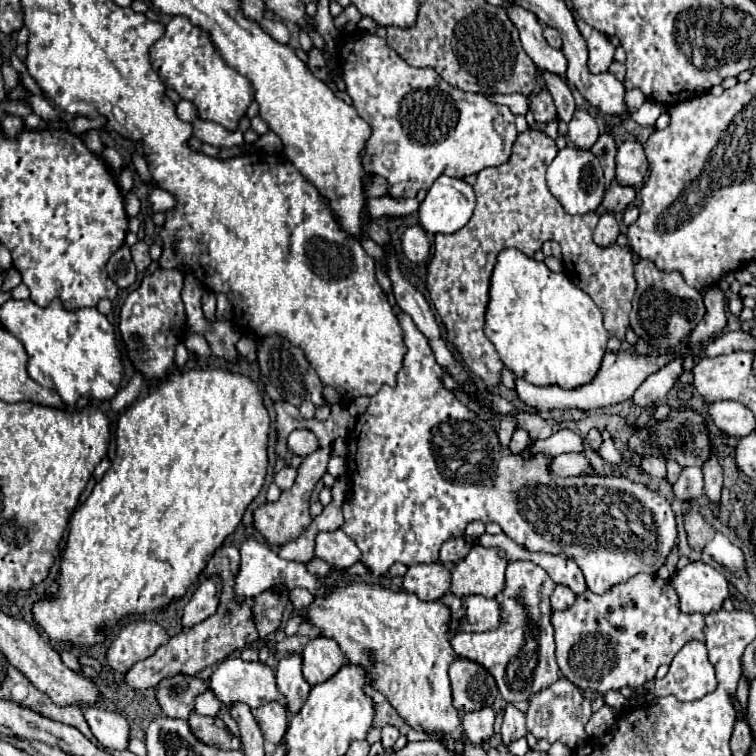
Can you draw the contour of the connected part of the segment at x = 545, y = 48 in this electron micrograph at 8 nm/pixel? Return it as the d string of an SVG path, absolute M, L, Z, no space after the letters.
M509 2L505 6L505 12L509 12L509 20L513 20L515 28L519 30L521 44L523 44L525 52L531 56L531 60L541 70L565 76L565 70L567 70L565 56L561 54L561 50L549 48L549 44L543 38L543 30L539 26L537 16L533 16L533 12L529 12L513 2Z

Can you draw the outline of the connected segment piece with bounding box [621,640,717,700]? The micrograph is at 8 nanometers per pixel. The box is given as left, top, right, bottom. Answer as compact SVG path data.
M693 640L693 642L685 644L685 646L681 648L681 652L673 658L671 668L669 668L669 672L667 672L667 676L665 676L663 680L647 682L645 686L639 686L639 688L635 688L635 690L633 690L633 688L621 688L621 694L623 694L625 698L631 698L631 696L635 696L637 692L647 690L647 692L651 692L651 694L655 694L655 696L673 694L673 696L677 696L677 700L699 700L701 696L713 692L715 688L717 688L715 668L713 668L713 664L711 664L709 658L707 658L707 648L705 648L703 642L695 642L695 640Z

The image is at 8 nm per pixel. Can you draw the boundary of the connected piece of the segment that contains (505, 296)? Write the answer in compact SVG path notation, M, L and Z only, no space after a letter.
M507 248L497 258L489 296L485 334L497 348L505 368L509 368L517 378L525 378L529 384L537 386L561 384L561 388L579 388L593 380L607 352L609 332L603 326L601 308L581 288L569 282L563 272L555 274L543 262L537 262L515 248Z

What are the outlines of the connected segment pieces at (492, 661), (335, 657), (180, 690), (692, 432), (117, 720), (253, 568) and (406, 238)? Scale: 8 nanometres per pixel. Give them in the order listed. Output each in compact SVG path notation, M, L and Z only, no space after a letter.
M529 560L509 562L505 590L499 596L499 628L483 634L455 634L451 638L451 648L455 650L455 656L477 660L477 664L487 668L495 678L501 696L507 702L523 702L531 694L539 692L541 688L547 688L559 678L559 668L555 662L553 626L549 622L549 596L555 586L557 584L549 578L549 574L537 564Z
M319 636L311 640L303 650L303 676L311 686L335 676L343 664L345 656L339 644L331 638Z
M173 676L159 684L157 688L157 702L161 710L169 718L183 718L187 720L193 712L195 696L207 690L207 680L199 680L195 676Z
M677 410L667 416L663 422L655 422L651 428L639 428L635 434L629 438L629 448L637 456L659 456L663 454L665 458L675 458L681 466L701 466L711 452L711 442L709 442L709 432L703 424L703 418L693 412L693 410Z
M85 706L83 716L97 738L97 742L107 750L125 750L129 740L129 724L123 714L101 710L99 706Z
M247 536L245 542L241 544L241 564L239 564L239 572L235 576L235 584L233 584L233 600L237 606L241 606L247 598L255 598L261 592L271 590L271 588L285 588L285 590L305 588L311 594L321 594L327 590L327 586L321 584L315 574L307 572L307 568L303 564L281 560L267 544L255 540L253 536Z
M419 224L409 226L403 236L401 236L401 246L403 246L403 254L411 260L411 262L423 262L429 256L431 244L429 238L425 234L425 230Z

